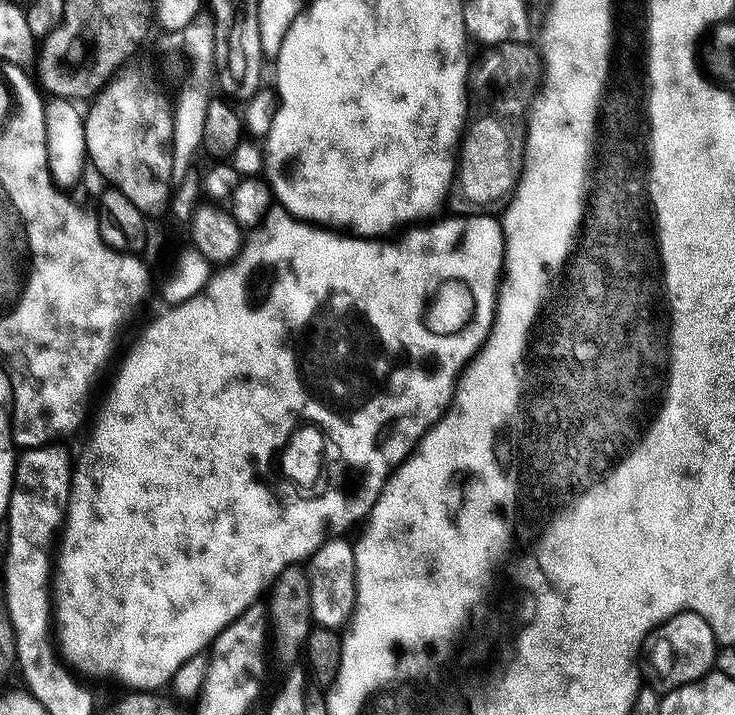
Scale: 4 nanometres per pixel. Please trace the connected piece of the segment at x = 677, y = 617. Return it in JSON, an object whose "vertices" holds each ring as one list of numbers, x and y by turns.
{"vertices":[[679,612,648,633,640,645,638,668,643,679,644,676,648,679,645,680,647,687,663,694,707,676,713,671,717,651,716,635,710,630,706,618,696,612]]}

